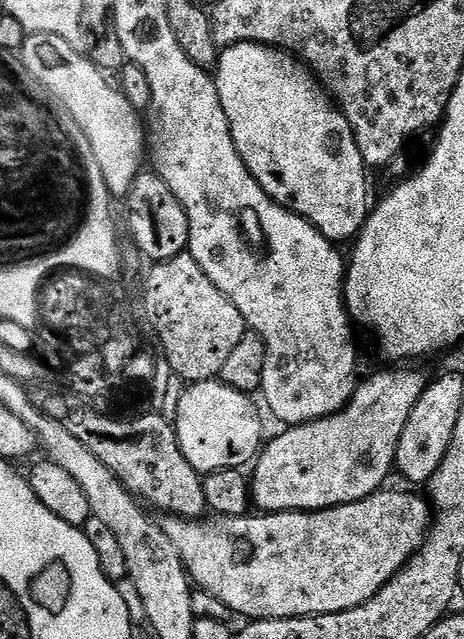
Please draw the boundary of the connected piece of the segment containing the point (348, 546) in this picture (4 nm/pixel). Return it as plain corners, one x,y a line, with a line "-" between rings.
378,490
372,492
367,498
359,502
351,502
343,506
328,508
322,512
270,512
268,514
246,514
243,516
231,516
217,518
214,524
201,524
200,519
186,520
180,516
166,515
160,521
163,534
171,538
171,546
181,555
181,561
185,563
189,573
189,579
202,592
209,592
219,602
223,602
238,617
249,616
250,621
255,620
282,620
283,618
295,618
296,616
322,616
332,612
351,610
363,602
367,602
384,584
387,584
396,572
405,567
405,563
420,550
425,536
429,532
431,523
431,505
424,495
416,496
413,492
385,492

